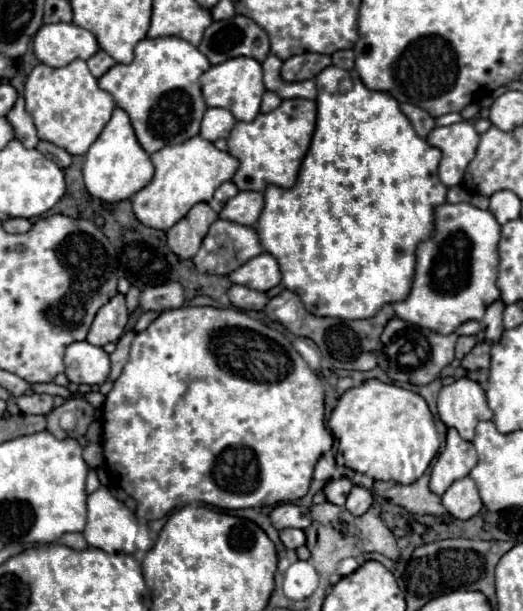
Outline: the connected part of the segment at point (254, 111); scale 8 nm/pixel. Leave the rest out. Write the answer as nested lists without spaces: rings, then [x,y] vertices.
[[[231,58],[219,66],[211,66],[199,78],[199,84],[201,84],[203,98],[205,98],[207,106],[227,108],[235,114],[237,120],[243,120],[243,122],[251,122],[259,114],[265,86],[263,86],[261,64],[255,58]]]

